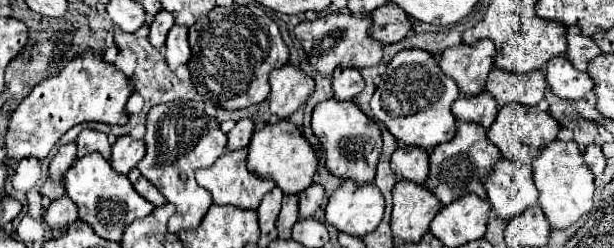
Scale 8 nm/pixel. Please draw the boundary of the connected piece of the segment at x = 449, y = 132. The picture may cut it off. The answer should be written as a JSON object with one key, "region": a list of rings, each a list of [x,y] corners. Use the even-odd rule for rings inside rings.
{"region":[[[424,49],[400,51],[386,65],[386,73],[382,75],[382,79],[384,81],[380,81],[380,85],[376,87],[370,103],[372,113],[400,143],[430,151],[440,143],[452,141],[458,121],[450,107],[460,97],[460,89],[456,81],[442,73],[440,65],[430,53],[424,53]]]}

